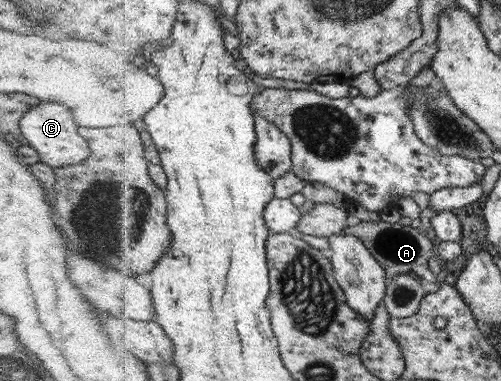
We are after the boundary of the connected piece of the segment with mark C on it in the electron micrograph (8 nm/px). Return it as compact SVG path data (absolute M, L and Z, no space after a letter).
M42 102L32 107L32 110L26 112L20 119L19 128L28 146L38 152L40 161L46 165L53 168L64 167L88 159L88 143L78 135L78 125L72 117L72 111L62 103Z

